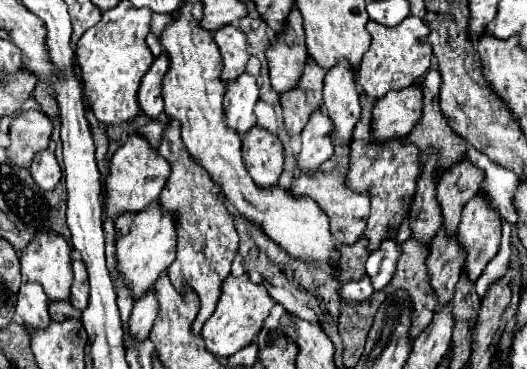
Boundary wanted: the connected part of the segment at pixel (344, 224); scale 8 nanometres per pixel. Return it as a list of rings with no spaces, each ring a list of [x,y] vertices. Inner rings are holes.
[[[334,156],[326,164],[322,164],[316,176],[306,176],[304,172],[298,172],[298,178],[292,184],[290,192],[296,196],[308,196],[316,200],[330,218],[330,232],[336,238],[336,242],[350,246],[358,242],[366,230],[366,222],[370,216],[370,194],[350,190],[346,186],[346,174],[348,174],[348,158]]]

